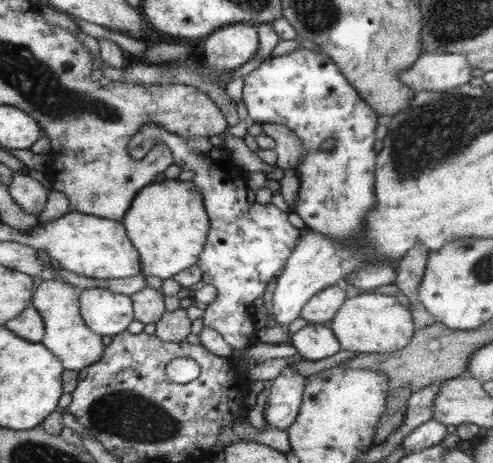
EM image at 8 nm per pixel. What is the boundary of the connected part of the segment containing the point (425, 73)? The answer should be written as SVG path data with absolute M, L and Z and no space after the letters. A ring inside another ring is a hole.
M424 52L416 66L402 72L404 85L415 93L421 91L447 92L458 90L458 86L472 80L472 66L464 54Z

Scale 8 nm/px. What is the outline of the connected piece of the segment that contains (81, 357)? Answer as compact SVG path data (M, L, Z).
M58 279L43 280L34 294L34 308L39 309L46 322L42 344L63 361L66 370L79 371L103 359L105 346L100 333L92 332L79 311L78 289Z

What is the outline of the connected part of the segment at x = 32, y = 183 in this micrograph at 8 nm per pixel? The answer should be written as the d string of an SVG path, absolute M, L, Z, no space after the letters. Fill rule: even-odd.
M21 171L15 172L10 183L9 193L11 197L19 204L22 211L28 215L40 215L46 204L48 191L36 179L30 175L23 175Z

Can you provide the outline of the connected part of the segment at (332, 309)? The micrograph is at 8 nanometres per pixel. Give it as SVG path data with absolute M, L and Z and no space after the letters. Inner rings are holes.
M342 284L325 288L314 295L301 312L307 323L325 323L335 318L348 298Z

